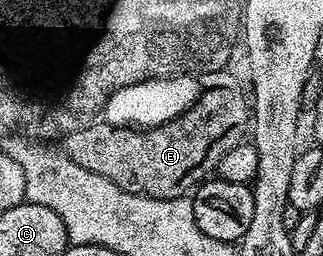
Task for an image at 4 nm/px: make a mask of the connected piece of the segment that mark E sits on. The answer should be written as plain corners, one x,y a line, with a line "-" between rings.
219,76
217,87
201,90
197,101
177,119
157,127
115,127
93,121
87,127
65,135
63,154
74,165
114,181
126,193
155,199
179,199
205,182
219,168
222,157
245,142
250,131
250,99
234,76

